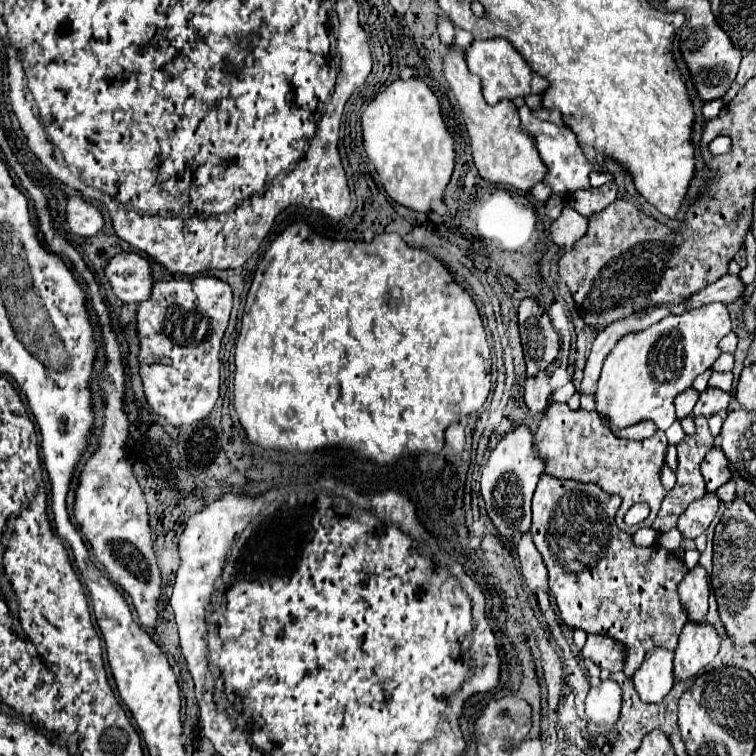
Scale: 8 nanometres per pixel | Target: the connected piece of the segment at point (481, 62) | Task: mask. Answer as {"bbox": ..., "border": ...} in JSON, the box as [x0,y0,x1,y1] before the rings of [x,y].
{"bbox":[465,38,549,104],"border":[[[491,38],[491,40],[475,40],[465,54],[469,72],[475,74],[481,80],[483,96],[489,104],[497,104],[503,98],[525,98],[531,94],[543,94],[549,83],[545,78],[535,74],[529,64],[523,60],[523,56],[507,42],[505,38]]]}

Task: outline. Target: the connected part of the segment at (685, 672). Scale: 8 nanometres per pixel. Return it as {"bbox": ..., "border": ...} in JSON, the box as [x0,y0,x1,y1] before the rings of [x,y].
{"bbox":[673,622,719,682],"border":[[[687,622],[675,650],[675,666],[673,666],[675,680],[681,682],[699,676],[699,672],[713,662],[717,650],[719,650],[719,636],[711,624]]]}

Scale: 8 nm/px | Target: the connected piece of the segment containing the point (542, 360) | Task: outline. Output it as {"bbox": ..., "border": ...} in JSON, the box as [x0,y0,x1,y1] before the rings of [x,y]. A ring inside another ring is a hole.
{"bbox":[519,298,559,376],"border":[[[525,298],[519,306],[519,334],[527,364],[527,376],[535,376],[557,358],[559,336],[551,326],[549,314],[533,300]]]}

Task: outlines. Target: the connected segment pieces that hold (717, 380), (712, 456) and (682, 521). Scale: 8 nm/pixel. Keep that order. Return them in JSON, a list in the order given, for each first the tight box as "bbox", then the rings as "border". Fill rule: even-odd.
[{"bbox":[709,372,733,392],"border":[[[715,372],[715,376],[711,378],[709,386],[721,388],[725,392],[731,392],[731,388],[733,388],[733,372]]]},{"bbox":[701,446,731,492],"border":[[[715,446],[713,452],[709,452],[709,456],[705,456],[705,462],[701,464],[701,472],[703,472],[705,484],[707,484],[707,492],[717,492],[719,486],[729,482],[729,478],[731,478],[729,462],[725,460],[719,446]]]},{"bbox":[677,494,719,538],"border":[[[705,494],[701,500],[689,504],[685,514],[681,514],[677,522],[677,528],[681,530],[683,538],[701,536],[709,528],[711,520],[715,518],[717,506],[719,506],[719,500],[713,494]]]}]

